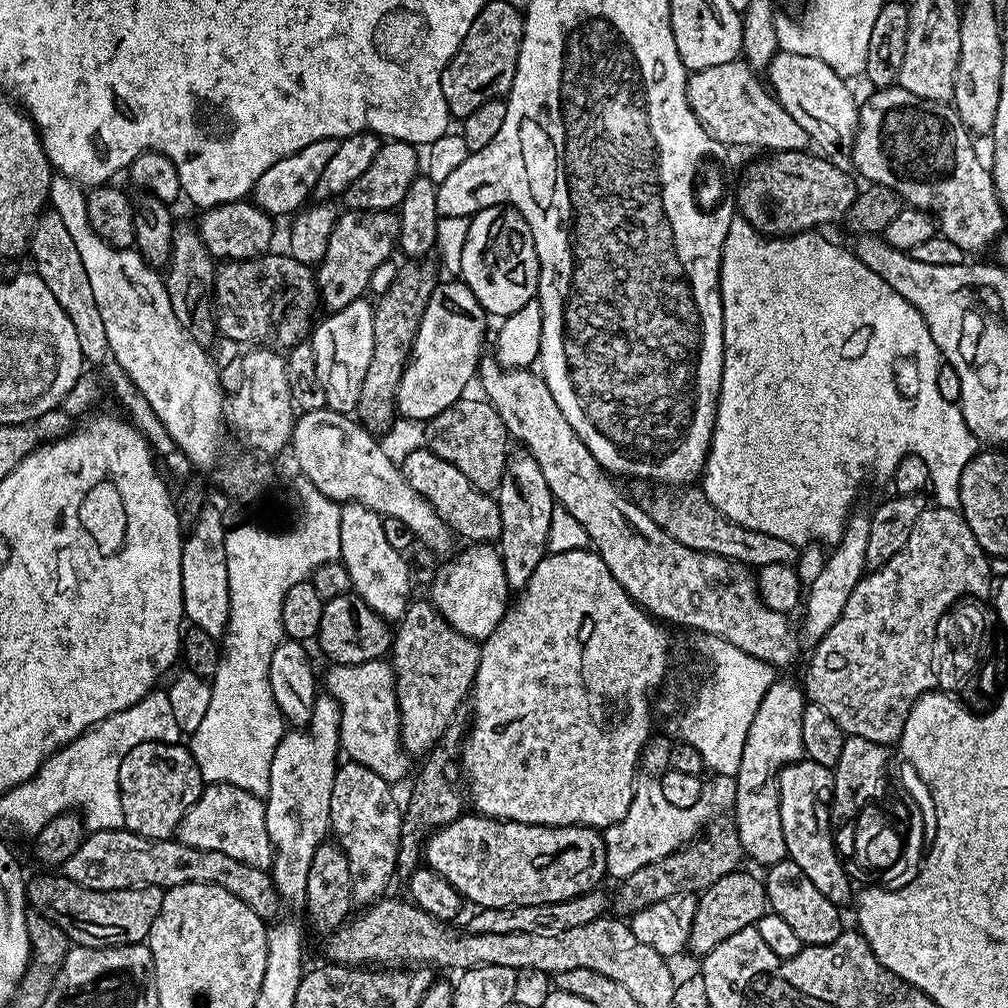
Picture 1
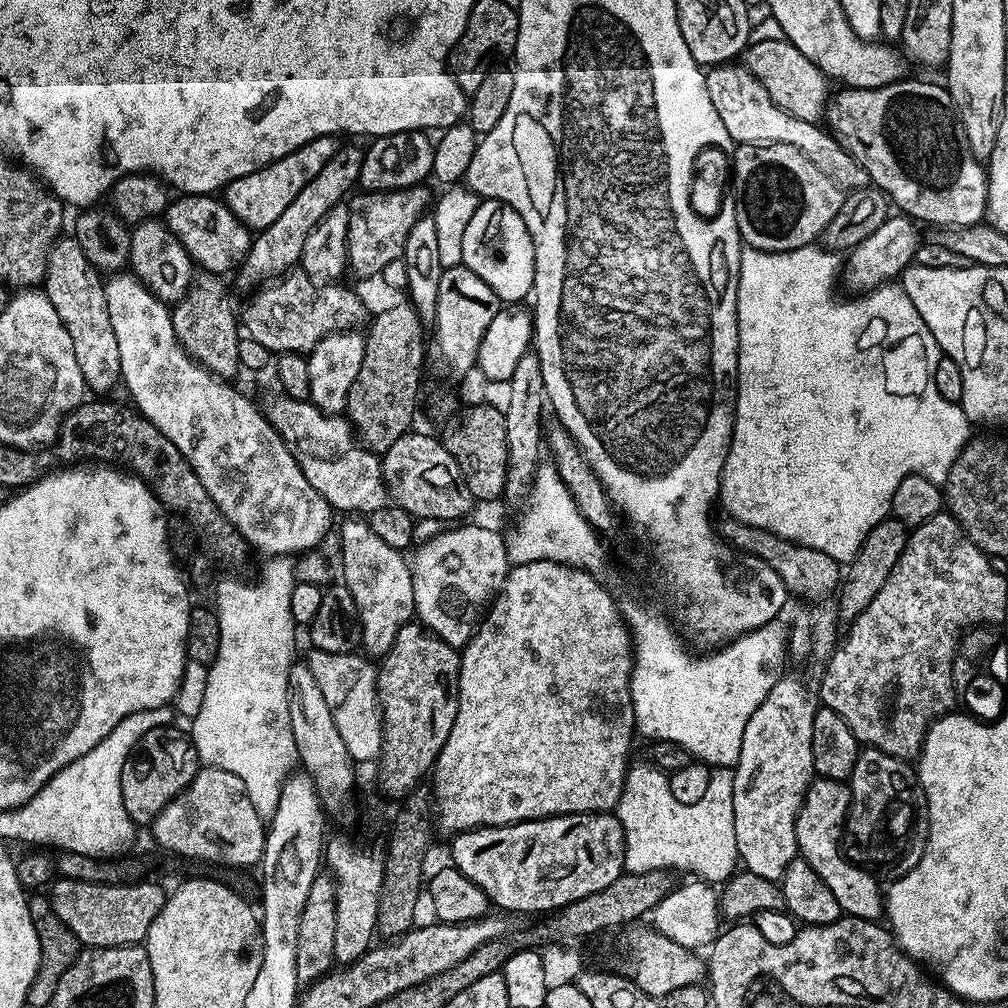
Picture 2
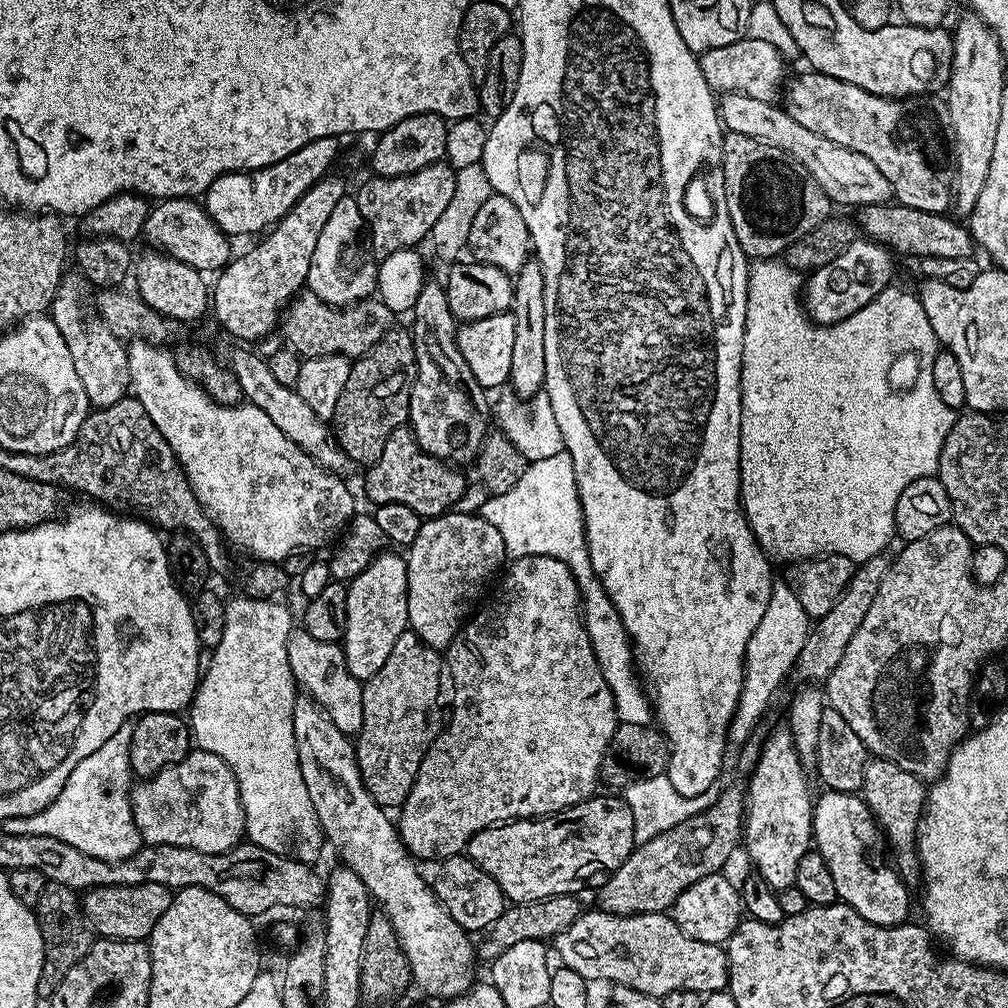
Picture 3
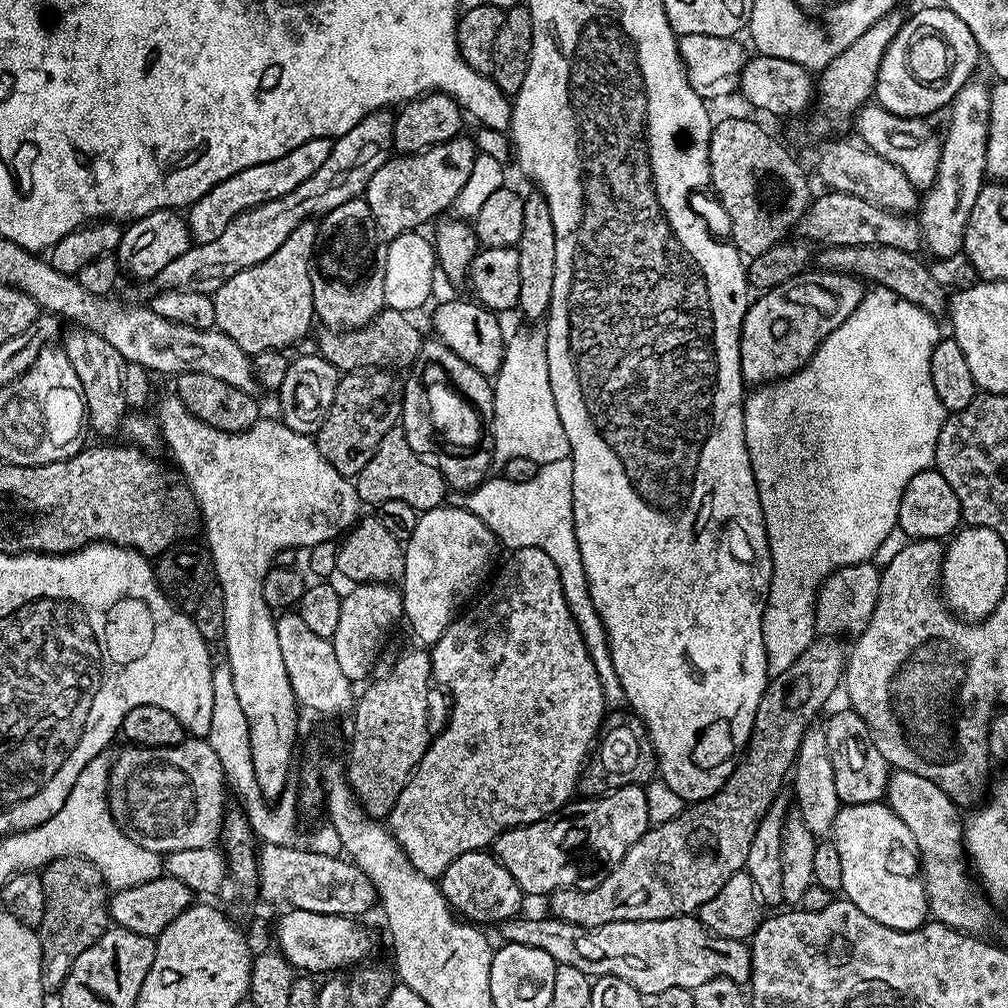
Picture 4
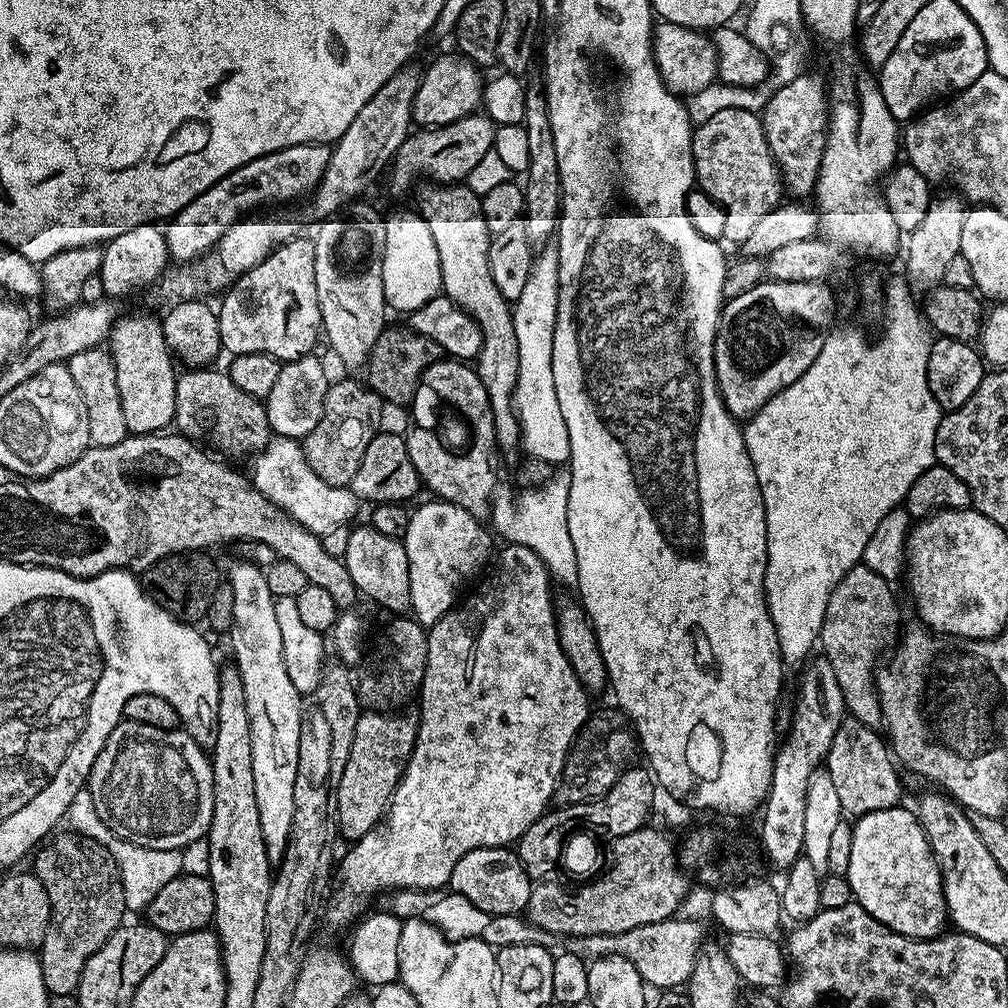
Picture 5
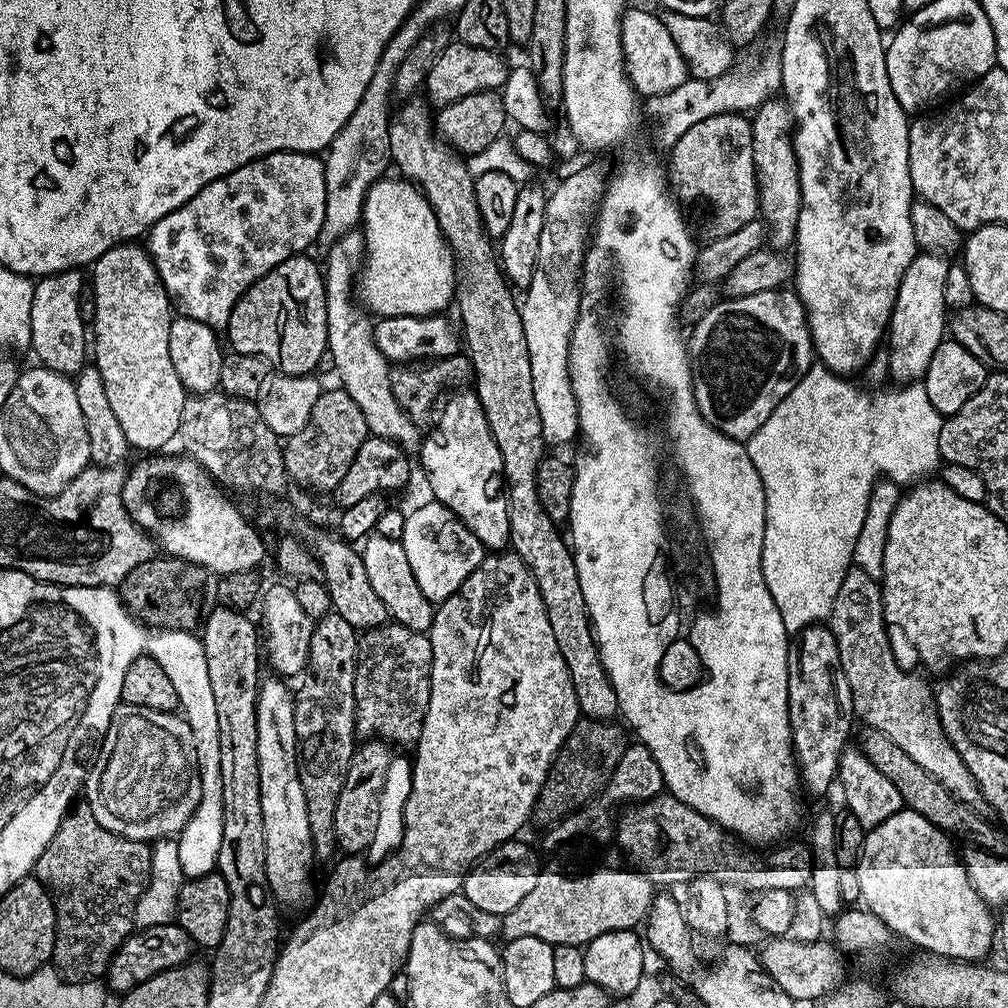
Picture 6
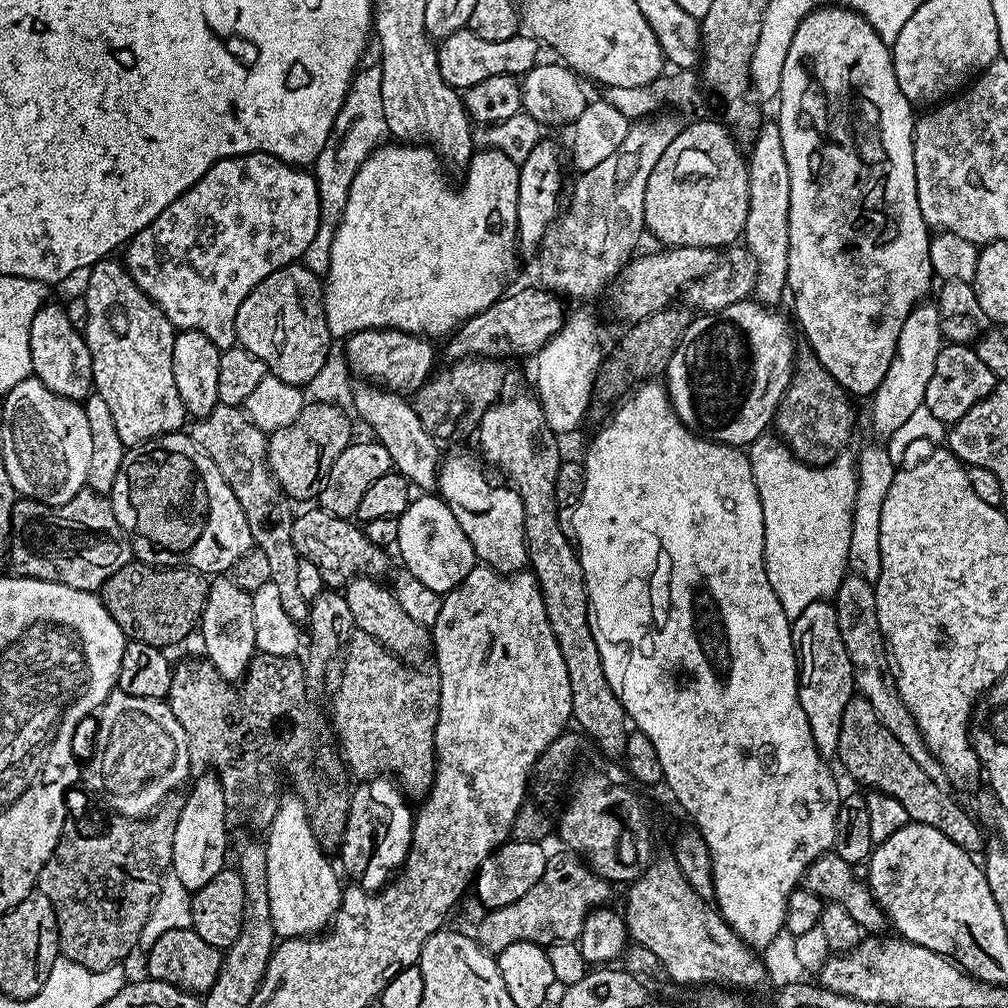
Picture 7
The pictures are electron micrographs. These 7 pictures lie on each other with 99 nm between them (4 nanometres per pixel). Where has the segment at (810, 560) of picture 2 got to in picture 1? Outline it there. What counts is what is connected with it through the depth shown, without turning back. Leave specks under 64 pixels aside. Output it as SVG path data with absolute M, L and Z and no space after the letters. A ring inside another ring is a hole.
M640 482L635 485L634 499L670 538L682 542L682 546L690 546L699 552L709 552L727 560L737 560L747 564L753 570L759 570L771 564L792 564L797 559L797 545L786 542L782 538L774 538L774 534L762 534L762 530L750 530L746 526L738 526L718 506L714 506L706 498L700 486L649 486Z

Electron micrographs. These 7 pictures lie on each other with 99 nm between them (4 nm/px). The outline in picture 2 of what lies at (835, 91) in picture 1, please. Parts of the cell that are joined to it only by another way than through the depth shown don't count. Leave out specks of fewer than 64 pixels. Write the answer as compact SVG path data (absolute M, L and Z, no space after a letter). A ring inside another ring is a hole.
M786 39L749 43L742 60L748 71L769 92L773 103L794 118L815 124L825 115L826 105L830 100L829 81L814 62L810 62L801 50L796 49Z

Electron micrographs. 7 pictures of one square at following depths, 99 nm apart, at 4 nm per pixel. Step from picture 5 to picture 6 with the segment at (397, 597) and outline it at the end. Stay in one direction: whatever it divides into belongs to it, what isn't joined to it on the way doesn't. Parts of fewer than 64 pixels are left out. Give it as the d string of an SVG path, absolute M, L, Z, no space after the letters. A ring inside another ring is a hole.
M371 533L360 548L363 565L370 586L377 591L387 615L398 624L415 632L427 633L432 628L435 605L424 596L418 581L410 568L408 557L400 540L386 538L384 535Z

